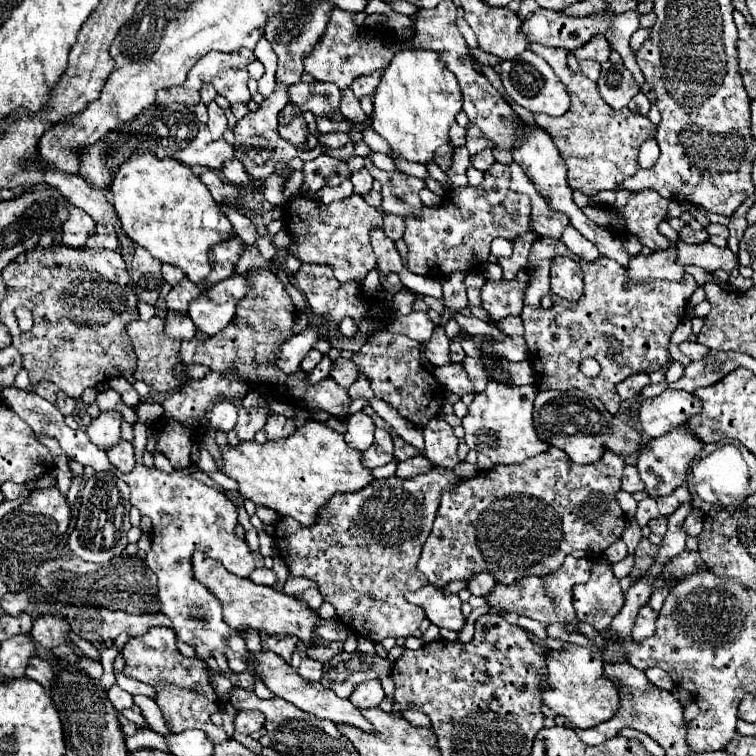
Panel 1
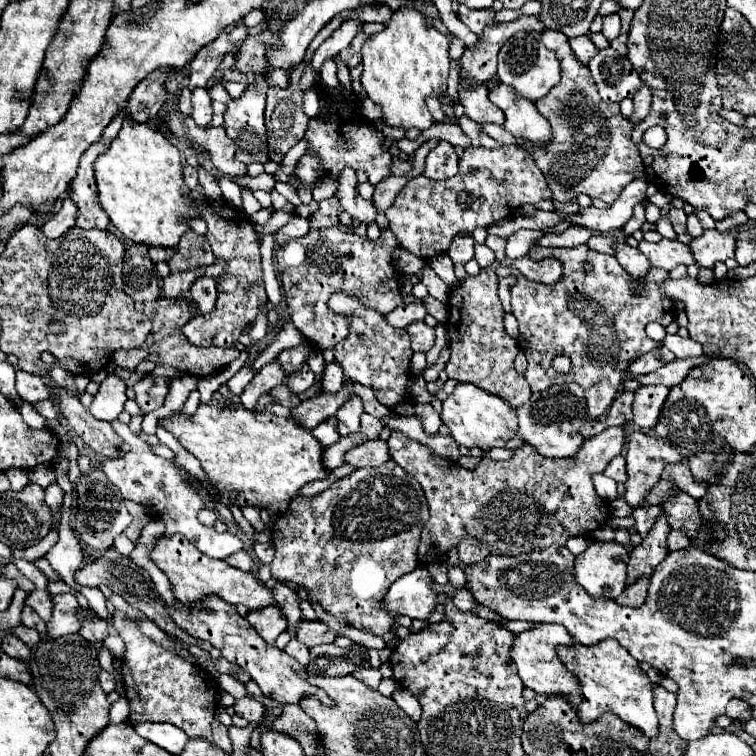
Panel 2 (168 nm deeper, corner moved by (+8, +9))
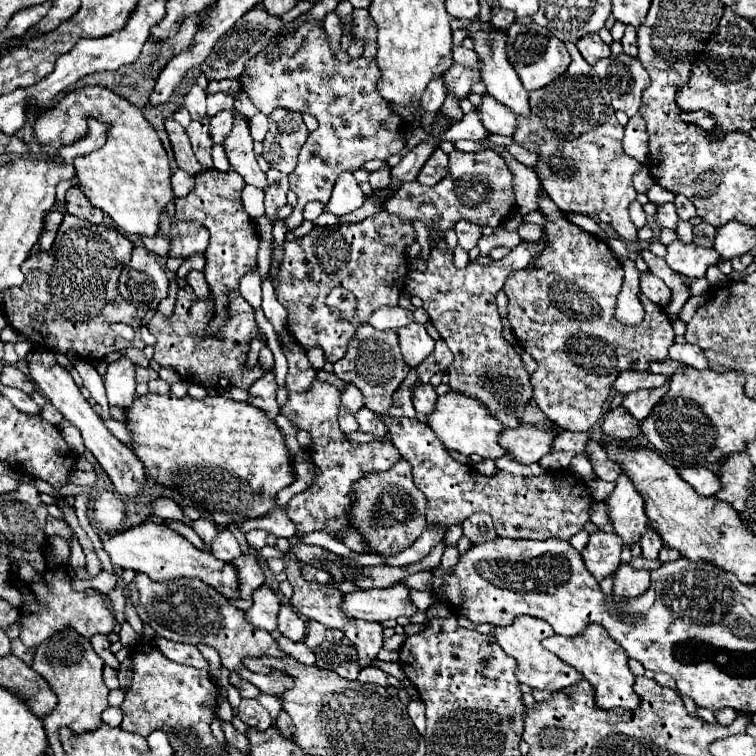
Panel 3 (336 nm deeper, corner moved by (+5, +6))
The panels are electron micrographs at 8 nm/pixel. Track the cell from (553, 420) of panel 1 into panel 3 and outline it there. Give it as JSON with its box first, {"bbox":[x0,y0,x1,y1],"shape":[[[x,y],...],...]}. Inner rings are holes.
{"bbox":[501,423,561,463],"shape":[[[527,423],[515,429],[505,429],[501,433],[501,445],[507,447],[511,457],[515,457],[519,463],[537,463],[551,451],[553,441],[559,433],[561,431],[557,427],[539,429]]]}

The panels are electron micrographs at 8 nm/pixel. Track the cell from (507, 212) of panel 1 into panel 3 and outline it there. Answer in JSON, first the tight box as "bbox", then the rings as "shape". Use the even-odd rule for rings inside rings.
{"bbox":[383,151,515,237],"shape":[[[453,151],[449,153],[449,173],[443,181],[433,187],[425,187],[419,181],[403,183],[401,189],[385,201],[383,209],[401,221],[425,223],[429,233],[439,237],[445,237],[447,229],[453,229],[461,219],[481,227],[499,227],[515,209],[513,173],[497,151]]]}

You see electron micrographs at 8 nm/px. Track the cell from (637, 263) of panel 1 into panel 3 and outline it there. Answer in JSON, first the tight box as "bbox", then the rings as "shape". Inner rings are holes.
{"bbox":[665,241,721,279],"shape":[[[673,241],[671,245],[667,245],[667,255],[665,255],[665,261],[673,271],[691,279],[703,277],[707,267],[719,263],[719,259],[721,257],[717,257],[715,249],[705,249],[695,243],[685,245],[681,241]]]}

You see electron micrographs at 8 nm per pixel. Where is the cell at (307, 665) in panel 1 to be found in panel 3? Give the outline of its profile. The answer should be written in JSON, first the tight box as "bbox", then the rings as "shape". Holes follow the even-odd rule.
{"bbox":[277,637,315,665],"shape":[[[281,637],[277,643],[285,653],[295,657],[297,661],[301,661],[305,665],[315,665],[315,653],[303,641],[291,641],[287,637]]]}

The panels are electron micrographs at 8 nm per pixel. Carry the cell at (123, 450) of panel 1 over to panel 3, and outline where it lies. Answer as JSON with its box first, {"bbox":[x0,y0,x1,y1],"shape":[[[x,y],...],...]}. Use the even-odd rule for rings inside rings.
{"bbox":[27,349,145,499],"shape":[[[45,349],[45,351],[29,353],[27,361],[29,361],[29,375],[31,375],[31,379],[37,383],[37,387],[47,397],[47,401],[53,403],[55,409],[69,423],[73,423],[81,431],[85,447],[93,453],[93,457],[99,461],[99,465],[103,467],[103,471],[111,477],[115,491],[121,493],[121,495],[127,495],[129,499],[135,499],[143,491],[143,481],[145,481],[145,469],[143,469],[141,461],[135,457],[135,453],[125,443],[121,443],[117,437],[113,437],[113,433],[103,425],[101,417],[93,411],[93,407],[81,395],[79,387],[75,385],[73,377],[69,375],[69,371],[65,371],[63,367],[59,367],[55,363],[53,351]]]}

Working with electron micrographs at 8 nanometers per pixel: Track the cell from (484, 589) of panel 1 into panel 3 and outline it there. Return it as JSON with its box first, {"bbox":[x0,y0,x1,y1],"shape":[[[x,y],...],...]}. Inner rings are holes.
{"bbox":[463,513,495,545],"shape":[[[475,513],[463,521],[463,535],[471,541],[471,545],[479,545],[483,541],[493,541],[495,529],[491,517],[487,513]]]}

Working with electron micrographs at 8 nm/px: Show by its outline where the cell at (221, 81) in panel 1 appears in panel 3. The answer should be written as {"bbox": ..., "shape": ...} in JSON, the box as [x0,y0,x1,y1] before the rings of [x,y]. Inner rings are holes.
{"bbox":[235,89,259,119],"shape":[[[241,89],[237,93],[237,99],[235,99],[235,111],[239,111],[243,117],[251,119],[255,113],[259,113],[259,109],[253,105],[253,101],[247,97],[247,93]]]}

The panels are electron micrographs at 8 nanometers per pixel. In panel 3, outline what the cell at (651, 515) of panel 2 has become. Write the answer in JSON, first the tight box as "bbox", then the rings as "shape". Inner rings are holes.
{"bbox":[641,525,663,559],"shape":[[[649,525],[649,527],[645,529],[645,533],[641,535],[641,549],[643,549],[643,557],[647,557],[647,559],[657,557],[657,553],[661,551],[661,547],[663,547],[661,535],[659,535],[659,533]]]}

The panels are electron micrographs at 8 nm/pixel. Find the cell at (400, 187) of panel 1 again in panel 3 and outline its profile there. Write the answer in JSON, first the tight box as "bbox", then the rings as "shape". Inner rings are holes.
{"bbox":[241,23,405,231],"shape":[[[307,23],[295,35],[285,37],[281,45],[283,55],[275,63],[265,61],[267,49],[253,57],[241,83],[255,107],[266,116],[275,107],[285,107],[299,113],[311,113],[319,121],[319,127],[309,133],[301,147],[295,171],[289,175],[297,205],[283,223],[287,231],[293,231],[301,225],[303,207],[309,201],[329,201],[331,187],[343,171],[353,173],[371,159],[387,159],[401,151],[405,145],[405,131],[403,119],[397,113],[391,113],[389,103],[375,89],[379,77],[375,59],[349,59],[341,49],[331,51],[323,27],[313,27],[313,23]]]}

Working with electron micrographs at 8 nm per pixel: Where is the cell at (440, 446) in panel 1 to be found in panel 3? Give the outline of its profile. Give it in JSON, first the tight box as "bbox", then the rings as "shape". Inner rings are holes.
{"bbox":[413,383,437,415],"shape":[[[431,383],[421,385],[413,391],[413,407],[417,413],[431,415],[435,411],[435,403],[437,403],[437,393]]]}

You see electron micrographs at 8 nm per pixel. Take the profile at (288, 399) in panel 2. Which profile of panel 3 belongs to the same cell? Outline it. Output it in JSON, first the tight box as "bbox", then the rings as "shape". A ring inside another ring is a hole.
{"bbox":[281,343,315,393],"shape":[[[291,343],[289,347],[281,345],[281,349],[289,361],[289,373],[285,377],[287,393],[305,393],[315,379],[315,369],[307,359],[307,351],[297,343]]]}

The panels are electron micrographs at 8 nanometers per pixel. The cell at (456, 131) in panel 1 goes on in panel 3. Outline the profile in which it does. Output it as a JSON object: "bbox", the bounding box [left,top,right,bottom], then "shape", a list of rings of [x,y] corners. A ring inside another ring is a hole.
{"bbox":[421,77,445,113],"shape":[[[439,77],[437,81],[429,83],[429,89],[425,89],[421,99],[421,109],[427,113],[439,113],[443,101],[445,101],[445,85],[443,79]]]}

